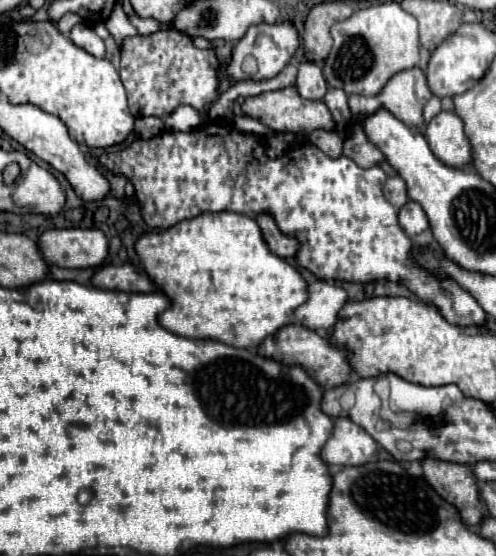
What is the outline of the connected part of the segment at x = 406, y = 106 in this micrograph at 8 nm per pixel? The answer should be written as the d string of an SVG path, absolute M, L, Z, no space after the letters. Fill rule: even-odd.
M419 67L405 69L391 77L391 81L383 87L379 97L349 97L351 111L355 115L367 115L375 109L389 109L395 117L403 119L405 125L419 127L423 125L423 107L431 99L431 89L427 85L427 77Z

